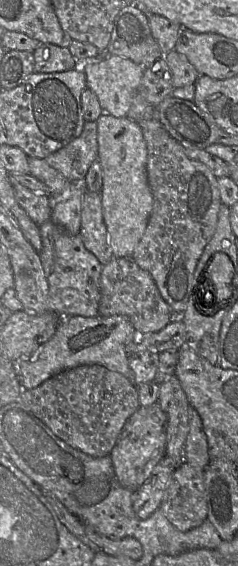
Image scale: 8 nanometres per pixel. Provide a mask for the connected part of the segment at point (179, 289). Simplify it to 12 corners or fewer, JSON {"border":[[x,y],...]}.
{"border":[[138,92],[153,209],[131,258],[176,314],[218,302],[194,272],[217,227],[217,178]]}

